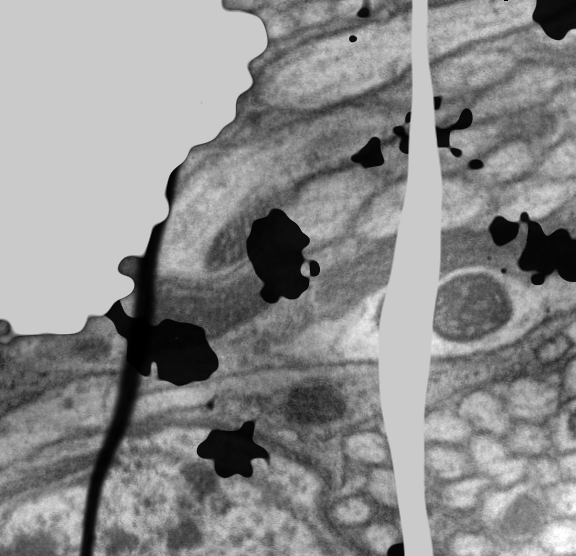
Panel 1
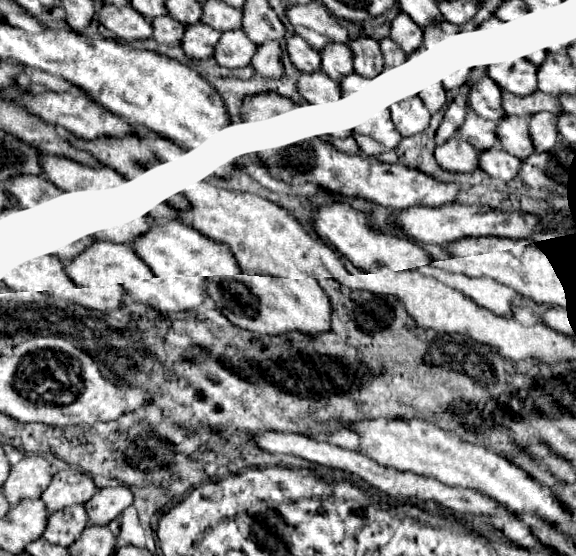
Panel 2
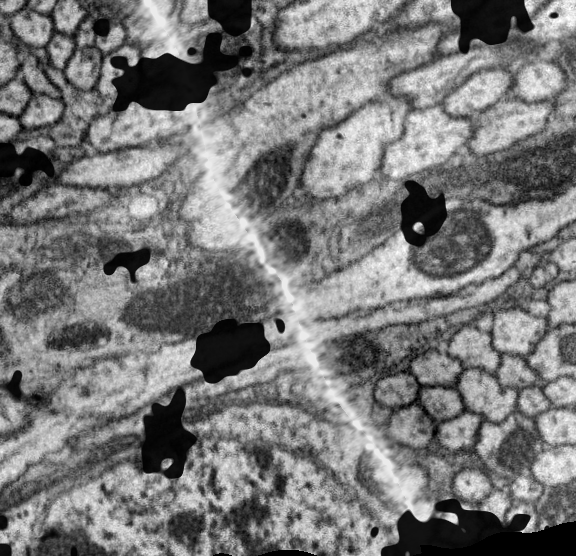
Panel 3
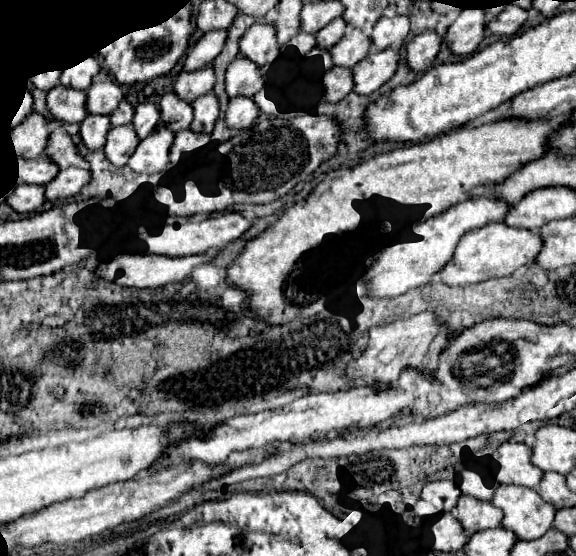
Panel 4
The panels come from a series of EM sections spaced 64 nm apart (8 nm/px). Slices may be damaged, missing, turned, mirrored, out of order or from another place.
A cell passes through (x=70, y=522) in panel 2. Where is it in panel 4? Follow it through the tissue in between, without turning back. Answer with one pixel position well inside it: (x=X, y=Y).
(x=476, y=516)

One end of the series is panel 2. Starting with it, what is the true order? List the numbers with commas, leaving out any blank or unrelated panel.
2, 1, 3, 4

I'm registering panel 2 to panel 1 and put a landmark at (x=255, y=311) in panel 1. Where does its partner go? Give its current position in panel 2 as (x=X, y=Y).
(x=206, y=361)

